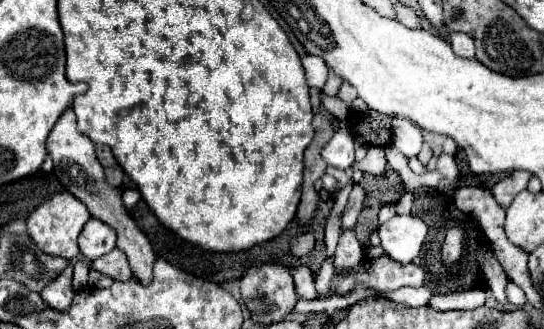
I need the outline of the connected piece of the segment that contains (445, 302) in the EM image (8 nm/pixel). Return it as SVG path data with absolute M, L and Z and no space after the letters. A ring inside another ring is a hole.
M471 288L471 290L461 290L461 292L449 292L449 294L435 294L429 302L431 308L465 308L473 310L485 304L485 292L481 288Z

